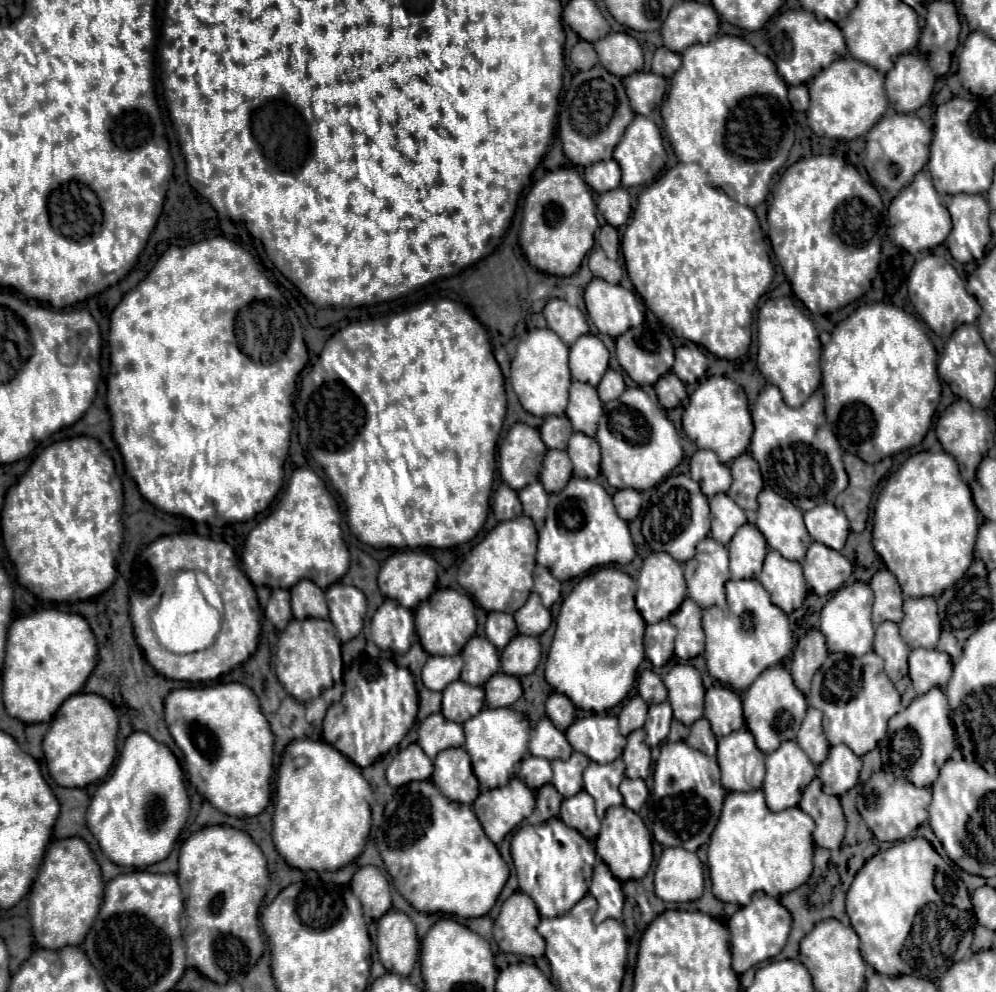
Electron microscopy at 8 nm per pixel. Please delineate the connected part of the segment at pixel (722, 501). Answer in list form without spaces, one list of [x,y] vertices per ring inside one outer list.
[[[718,494],[710,498],[710,522],[712,522],[712,538],[720,544],[728,544],[734,532],[746,524],[746,514],[734,500],[726,494]]]

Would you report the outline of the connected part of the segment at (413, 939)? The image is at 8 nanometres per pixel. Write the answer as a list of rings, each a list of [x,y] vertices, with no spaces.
[[[390,910],[386,912],[386,916],[378,920],[378,956],[388,972],[400,976],[408,976],[412,972],[418,958],[418,936],[416,936],[414,922],[404,912]]]

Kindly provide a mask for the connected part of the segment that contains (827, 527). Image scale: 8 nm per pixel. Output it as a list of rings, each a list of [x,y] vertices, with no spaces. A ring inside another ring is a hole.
[[[820,504],[818,508],[812,508],[804,512],[804,524],[812,536],[812,540],[842,550],[846,536],[850,532],[848,518],[842,510],[834,508],[834,504]]]

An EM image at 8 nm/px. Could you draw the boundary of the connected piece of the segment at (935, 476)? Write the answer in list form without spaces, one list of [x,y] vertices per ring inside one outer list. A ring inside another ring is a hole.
[[[946,452],[910,456],[886,482],[876,506],[872,546],[896,576],[906,598],[940,596],[962,578],[974,558],[978,510],[962,482],[956,460]]]

